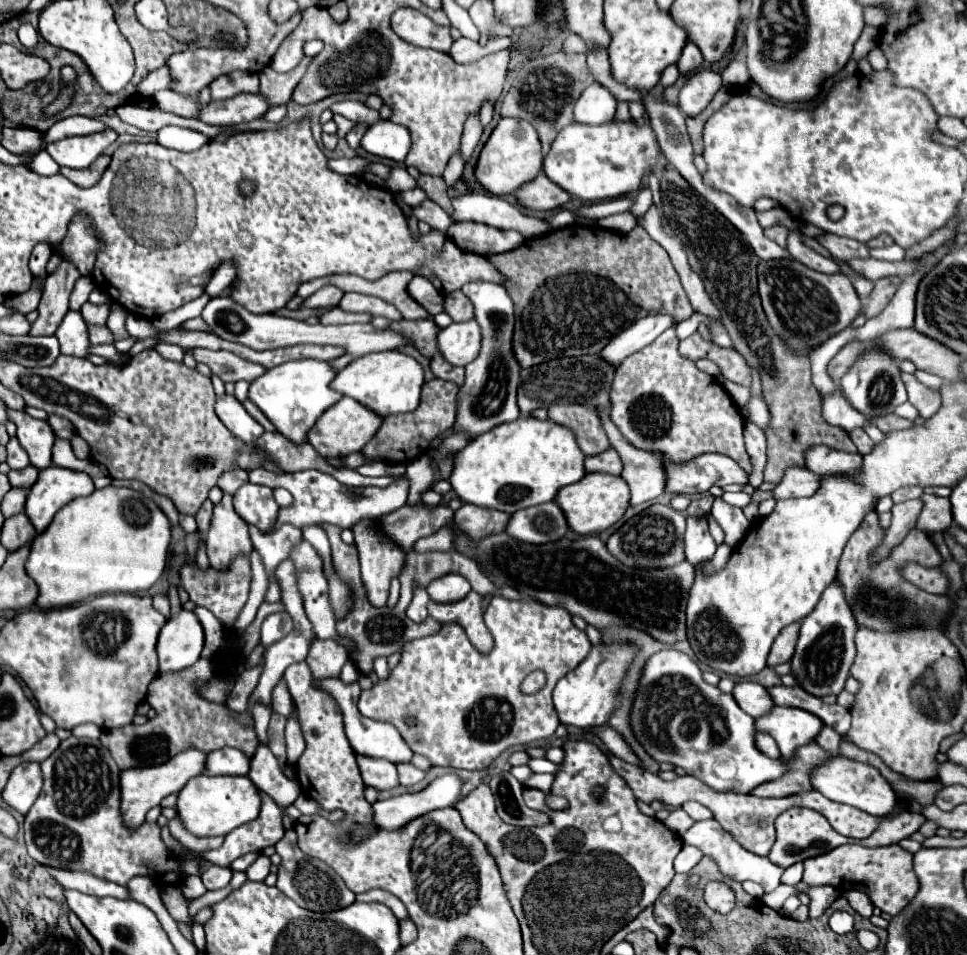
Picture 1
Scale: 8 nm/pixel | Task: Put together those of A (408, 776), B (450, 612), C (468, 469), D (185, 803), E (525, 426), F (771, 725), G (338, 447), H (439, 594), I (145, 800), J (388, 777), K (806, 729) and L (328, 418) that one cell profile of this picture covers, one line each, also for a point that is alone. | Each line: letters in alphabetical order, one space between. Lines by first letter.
A
B
C E
D
F K
G L
H
I
J

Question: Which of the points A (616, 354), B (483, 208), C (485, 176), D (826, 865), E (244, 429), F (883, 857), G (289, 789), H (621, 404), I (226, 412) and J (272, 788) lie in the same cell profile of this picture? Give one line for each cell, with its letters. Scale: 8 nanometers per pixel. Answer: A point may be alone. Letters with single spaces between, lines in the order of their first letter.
A
B
C
D F
E I
G J
H

